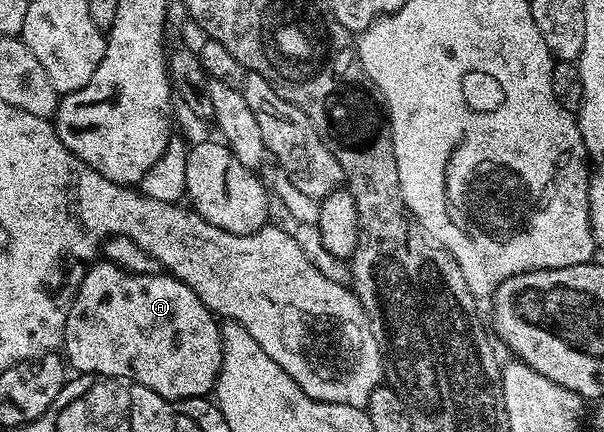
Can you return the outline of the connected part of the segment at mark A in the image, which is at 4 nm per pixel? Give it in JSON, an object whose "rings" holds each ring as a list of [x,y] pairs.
{"rings":[[[101,259],[89,266],[71,311],[67,315],[63,357],[81,375],[119,377],[134,381],[176,403],[192,397],[209,397],[214,392],[223,363],[221,325],[189,285],[164,272],[129,273]]]}

